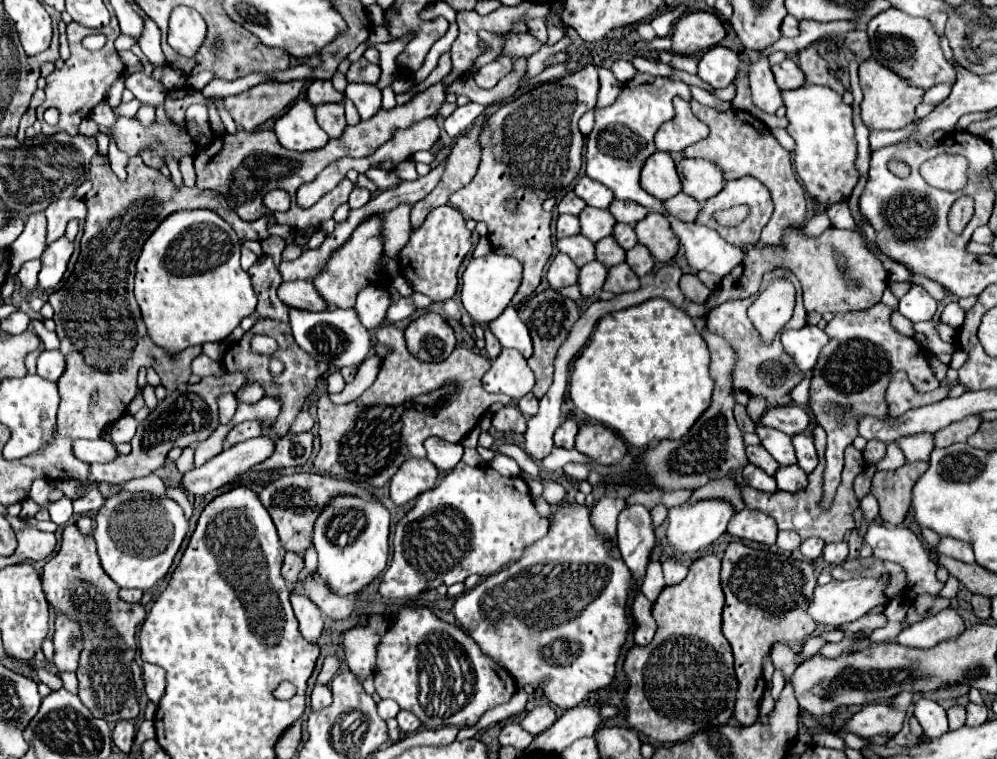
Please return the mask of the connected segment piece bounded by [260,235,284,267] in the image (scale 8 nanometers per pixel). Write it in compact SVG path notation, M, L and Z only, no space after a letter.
M268 237L268 239L264 239L262 243L262 251L264 251L264 255L268 255L268 257L272 257L274 261L276 261L276 267L280 265L280 261L282 261L282 247L284 247L284 239L282 237Z

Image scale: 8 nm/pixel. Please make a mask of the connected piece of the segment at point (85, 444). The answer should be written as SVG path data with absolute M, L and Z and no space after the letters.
M78 439L74 443L74 455L86 463L108 463L108 461L114 461L118 457L118 451L116 451L116 445L112 441Z

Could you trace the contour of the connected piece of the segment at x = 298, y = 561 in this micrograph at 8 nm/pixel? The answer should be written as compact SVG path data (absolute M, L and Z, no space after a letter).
M286 553L284 565L282 565L282 575L284 575L284 579L286 579L288 589L294 587L294 583L296 583L296 579L298 579L298 575L300 575L302 569L304 569L302 557L296 557L296 553Z

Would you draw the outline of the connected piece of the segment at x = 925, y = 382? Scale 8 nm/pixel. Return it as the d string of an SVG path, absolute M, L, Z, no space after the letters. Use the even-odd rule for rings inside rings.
M874 305L872 309L854 315L854 321L840 321L840 313L838 313L832 317L832 321L828 321L824 329L830 341L822 349L818 363L812 369L810 399L806 403L806 409L814 415L816 423L824 427L828 437L824 485L822 485L822 499L820 499L820 509L824 511L830 509L836 487L840 485L844 449L858 435L860 417L868 417L868 415L888 417L888 403L884 403L884 393L888 389L888 381L892 379L892 375L898 371L904 371L908 375L908 381L912 381L918 393L928 393L940 387L938 379L930 371L926 353L916 345L912 337L904 337L890 327L890 315L892 315L892 309L888 309L886 305ZM826 403L842 403L842 405L854 407L854 415L850 417L850 421L840 425L834 417L824 415Z

